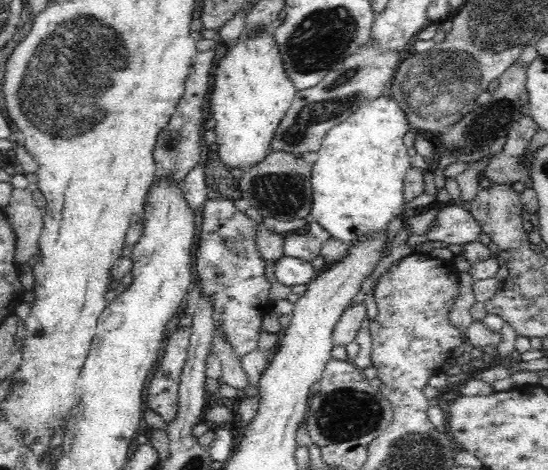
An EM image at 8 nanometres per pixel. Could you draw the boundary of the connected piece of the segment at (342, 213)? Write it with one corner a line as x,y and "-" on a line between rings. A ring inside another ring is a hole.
389,86
382,95
359,104
342,123
334,124
326,132
317,151
318,161
312,169
313,204
310,217
324,227
330,237
348,244
354,243
366,236
367,232
382,231
394,216
402,215
407,207
403,179
411,169
412,159
403,141
410,128
408,116
390,93

